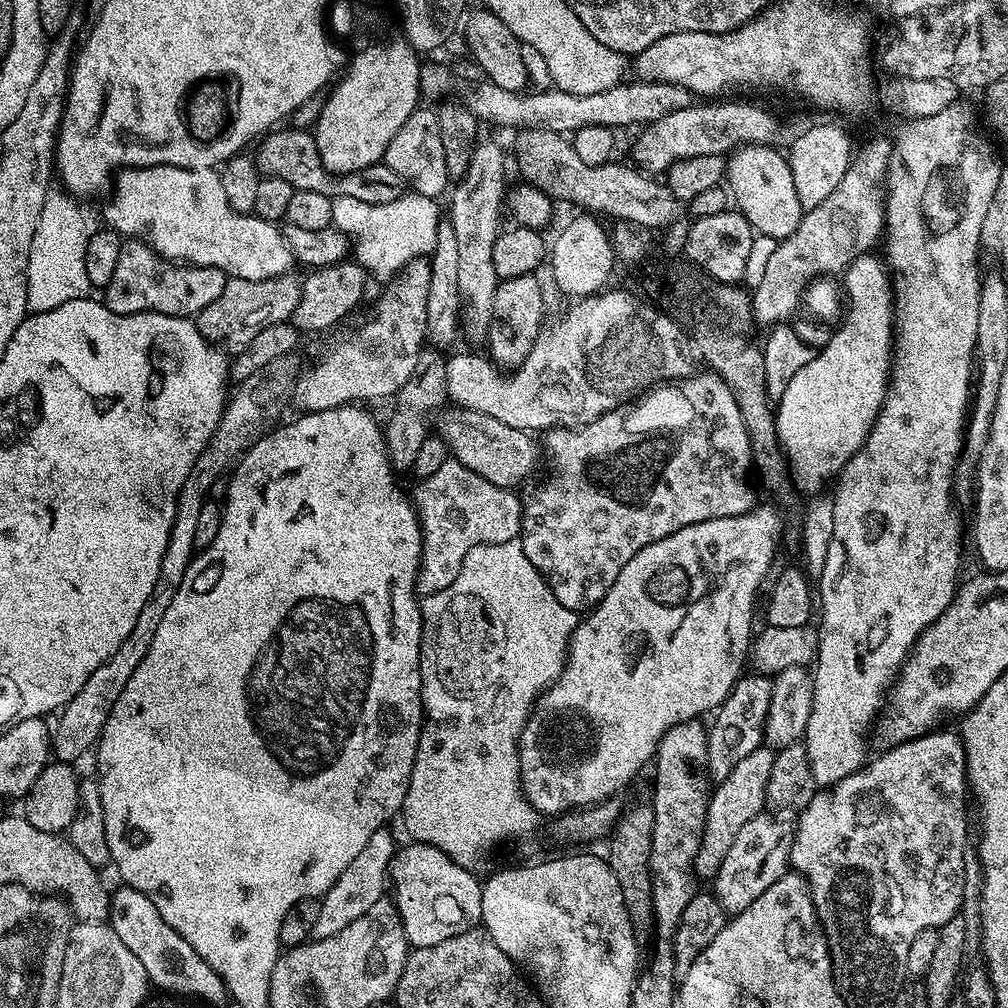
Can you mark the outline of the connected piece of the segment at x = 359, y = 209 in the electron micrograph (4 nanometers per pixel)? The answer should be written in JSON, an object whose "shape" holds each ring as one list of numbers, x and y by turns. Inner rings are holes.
{"shape":[[408,190,394,202,371,204,349,196,332,197,332,227,354,242,354,260,361,264,373,281,388,282,412,260,431,253,436,244,438,226,442,222,440,208,431,196]]}

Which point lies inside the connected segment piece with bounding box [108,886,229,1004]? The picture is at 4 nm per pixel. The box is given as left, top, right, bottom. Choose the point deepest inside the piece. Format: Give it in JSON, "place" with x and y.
{"place":[170,962]}

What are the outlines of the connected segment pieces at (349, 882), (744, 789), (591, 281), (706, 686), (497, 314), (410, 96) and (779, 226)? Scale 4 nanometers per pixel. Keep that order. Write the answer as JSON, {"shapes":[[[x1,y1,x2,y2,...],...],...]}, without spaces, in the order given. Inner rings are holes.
{"shapes":[[[382,827,374,833,370,842,366,842,366,846,362,846,362,851,350,861,350,866,346,866,346,870,338,874,338,882,334,882,334,886,330,886,330,890,324,893,320,900,322,914,317,918,312,931,315,939,330,938,338,934,338,930,346,930,346,926,362,918,362,914,366,914,366,910,370,910,374,902,385,899,392,859,398,851,398,843,396,844,395,838,388,831,387,827]],[[767,746,756,748,754,754,746,754,746,758,742,758,742,762,738,762,738,766,734,766,730,774,726,774,726,778,711,789,696,855,696,874,701,881,711,881,715,877,716,871,722,866,722,858,726,858,734,837,738,835,738,830,742,830,742,826,746,826,750,818,765,811,766,786,770,782,770,766,774,766,775,757,776,752]],[[576,214,572,221,550,244,550,264,552,260,552,280,571,298,595,296,605,287,612,272,612,238,609,229,599,224,592,214],[604,284,604,285,603,285]],[[762,504,753,507,752,511,746,514,730,518,714,518,698,522,694,526,686,526,638,550,638,554,634,554,634,558,630,558,630,562,622,566,618,578,614,578,614,586,610,586,610,590,600,599,599,604,577,623,568,643,568,659,562,674,550,687,540,693,520,735,518,746,520,788,537,814,544,815,545,812,546,815,555,817,557,814,595,806,602,800,615,797,616,791,630,783,647,760,649,763,653,759,665,732,669,732,675,724,681,724,684,720,703,717,703,712,711,713,732,693,732,687,745,671,748,649,754,635,752,606,757,603,755,590,772,560,778,556,776,539,780,536,780,516,770,505]],[[531,275,502,280,494,290,494,306,492,321,488,327,486,352,492,363,501,370,514,370,522,366,522,362,526,362,526,354,530,354,545,323,544,288,536,279,535,275]],[[400,38,400,48,384,48,384,52,380,52,380,43,376,42,376,52,364,49,364,56,351,61,347,67,348,73,340,81,337,79,323,97,314,125,322,166,335,176,381,163,386,146,390,146,390,138,398,134,402,122,410,118,422,100,422,60,416,49,403,38]],[[745,144,726,160,726,188,734,197,735,207,746,218,746,222,750,222,753,233,769,236,777,242,785,240,796,229,806,211,798,202,798,194,794,190,794,174,790,174,787,155,778,149,770,144]]]}

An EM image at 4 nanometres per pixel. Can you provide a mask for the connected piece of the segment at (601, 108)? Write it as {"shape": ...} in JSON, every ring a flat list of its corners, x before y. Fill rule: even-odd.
{"shape":[[639,78,630,80,615,84,610,90,602,90,602,94,585,96,570,94,558,87,553,87,547,92,528,90,521,94,481,82,477,88,470,89,462,96,462,102,468,107,470,114,474,114,477,121,483,123,485,120,488,124,497,124,500,128,512,128,511,130,548,128,551,132,561,134,571,134,586,126,596,125,613,130,628,128,631,124,643,126,671,112,687,108,693,103,693,93,683,88,681,84,663,84]]}

